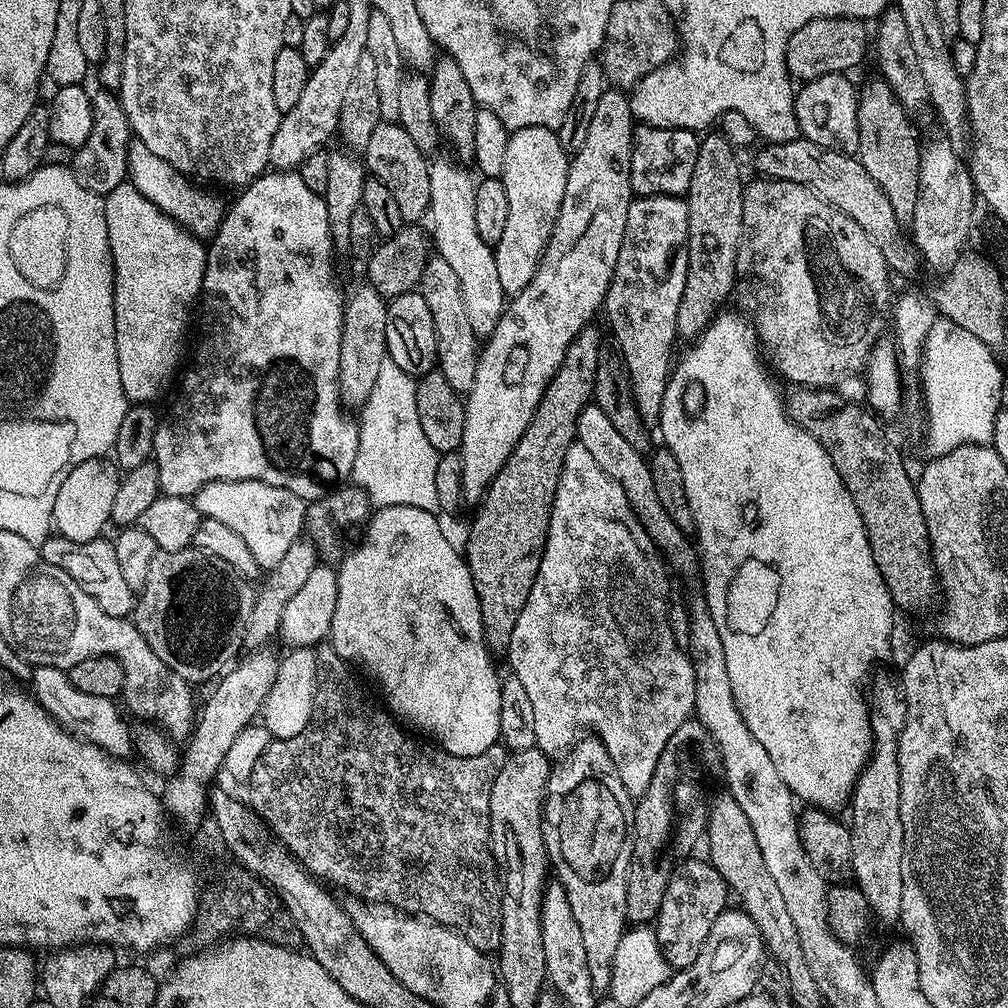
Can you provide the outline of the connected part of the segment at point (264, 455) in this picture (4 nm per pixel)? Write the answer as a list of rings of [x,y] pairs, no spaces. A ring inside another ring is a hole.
[[[296,170],[265,171],[264,175],[253,180],[237,196],[240,197],[233,204],[227,205],[218,230],[207,245],[208,265],[202,289],[204,325],[200,328],[200,345],[196,348],[196,357],[193,358],[188,373],[187,368],[183,373],[184,381],[183,376],[179,381],[180,393],[177,394],[176,401],[169,406],[165,416],[163,413],[162,419],[156,425],[152,455],[158,470],[158,482],[163,495],[192,498],[198,490],[202,490],[202,486],[210,482],[257,480],[270,482],[270,486],[282,486],[290,490],[290,494],[298,494],[306,502],[311,502],[326,495],[333,486],[343,485],[351,477],[354,458],[358,451],[360,428],[359,423],[348,424],[340,398],[338,354],[342,346],[345,297],[342,292],[340,296],[340,288],[336,285],[336,268],[332,265],[334,245],[326,214],[326,202],[321,193],[310,190],[310,186],[302,182],[300,173]]]

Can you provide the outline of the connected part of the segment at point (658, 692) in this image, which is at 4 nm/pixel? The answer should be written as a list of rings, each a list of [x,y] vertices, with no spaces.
[[[573,442],[566,450],[566,458],[562,462],[562,472],[558,478],[558,490],[554,494],[554,502],[552,503],[552,513],[550,514],[550,530],[546,538],[546,550],[542,554],[542,566],[538,566],[538,578],[534,578],[534,586],[530,590],[530,598],[526,598],[526,606],[522,606],[522,614],[518,614],[518,623],[514,625],[514,634],[510,634],[510,646],[506,653],[506,659],[510,667],[511,675],[518,678],[518,682],[522,682],[526,694],[530,697],[532,709],[534,713],[534,738],[536,739],[536,747],[548,755],[549,758],[559,757],[568,751],[578,739],[576,731],[579,728],[593,728],[595,735],[606,746],[606,750],[610,754],[610,758],[614,762],[614,766],[618,766],[618,774],[622,778],[622,786],[626,786],[626,790],[634,798],[639,796],[646,790],[646,786],[650,786],[650,778],[654,778],[654,766],[658,766],[658,758],[662,754],[662,750],[666,750],[666,742],[670,742],[670,734],[674,734],[674,730],[678,730],[678,726],[682,726],[682,722],[686,722],[694,712],[694,668],[692,659],[689,658],[687,651],[676,641],[676,636],[672,633],[672,624],[668,621],[668,572],[669,565],[666,563],[661,551],[656,547],[656,543],[650,538],[650,534],[642,526],[642,522],[634,514],[634,510],[630,506],[630,502],[626,498],[626,494],[622,490],[622,486],[614,478],[610,478],[610,474],[606,474],[602,470],[602,466],[598,466],[598,462],[594,462],[594,458],[590,455],[590,450],[586,450],[586,446],[582,446],[579,442]]]

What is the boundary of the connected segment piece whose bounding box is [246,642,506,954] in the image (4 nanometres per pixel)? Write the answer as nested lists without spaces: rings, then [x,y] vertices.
[[[324,642],[316,648],[316,697],[310,722],[304,727],[302,734],[294,734],[294,738],[269,739],[266,750],[262,750],[258,762],[254,762],[254,770],[246,782],[247,803],[253,813],[267,825],[271,835],[283,844],[300,861],[301,866],[307,872],[311,872],[317,880],[327,882],[329,885],[337,884],[338,887],[352,892],[348,894],[367,903],[388,904],[391,908],[401,909],[410,916],[423,916],[433,920],[435,924],[444,924],[467,938],[479,952],[495,953],[500,947],[502,930],[500,929],[500,874],[496,870],[496,860],[492,857],[490,838],[490,788],[494,786],[494,778],[498,770],[502,770],[506,759],[503,743],[497,742],[494,746],[490,746],[490,750],[482,750],[482,754],[473,756],[450,754],[439,746],[433,746],[409,734],[387,711],[379,712],[368,701],[367,694],[360,689],[355,675],[357,676],[357,673],[353,671],[348,661],[343,660],[333,650],[331,643]]]

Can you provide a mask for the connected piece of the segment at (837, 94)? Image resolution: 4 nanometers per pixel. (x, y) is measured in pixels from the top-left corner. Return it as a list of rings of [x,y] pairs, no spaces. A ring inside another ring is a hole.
[[[835,72],[834,74],[822,74],[822,78],[814,78],[803,85],[801,92],[795,93],[796,97],[796,121],[800,127],[800,136],[803,139],[814,142],[831,152],[846,152],[849,154],[859,153],[858,142],[858,99],[857,85],[848,81],[847,75]]]

